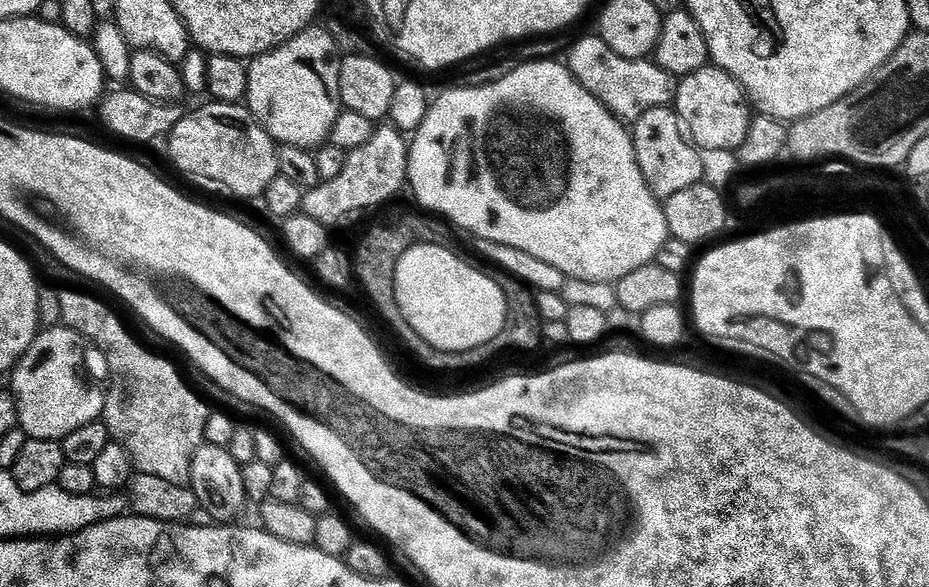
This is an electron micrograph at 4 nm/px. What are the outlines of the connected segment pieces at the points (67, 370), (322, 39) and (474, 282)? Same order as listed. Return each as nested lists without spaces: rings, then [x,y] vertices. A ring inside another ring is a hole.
[[[67,326],[59,327],[41,331],[10,373],[10,391],[16,398],[20,419],[19,431],[33,440],[62,441],[66,434],[97,423],[104,414],[105,393],[80,380],[80,363],[84,360],[80,333]]]
[[[309,26],[290,38],[285,44],[279,44],[268,52],[263,52],[248,64],[248,94],[246,107],[256,121],[264,127],[277,145],[288,145],[307,150],[315,150],[331,137],[332,127],[340,116],[340,60],[327,27]]]
[[[436,243],[413,244],[398,262],[396,301],[404,315],[404,323],[410,325],[437,352],[465,352],[490,343],[508,321],[508,297],[491,275],[479,272],[474,265],[467,264],[462,257],[455,256],[450,249]]]

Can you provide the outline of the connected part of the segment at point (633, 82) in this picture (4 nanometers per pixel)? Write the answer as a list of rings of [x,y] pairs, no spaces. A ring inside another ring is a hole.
[[[599,34],[582,37],[569,50],[566,63],[576,81],[587,92],[594,94],[594,98],[598,98],[598,102],[610,110],[612,117],[625,126],[635,124],[642,114],[646,114],[646,110],[671,105],[676,99],[677,77],[659,68],[651,59],[624,58],[622,54],[610,50]]]

